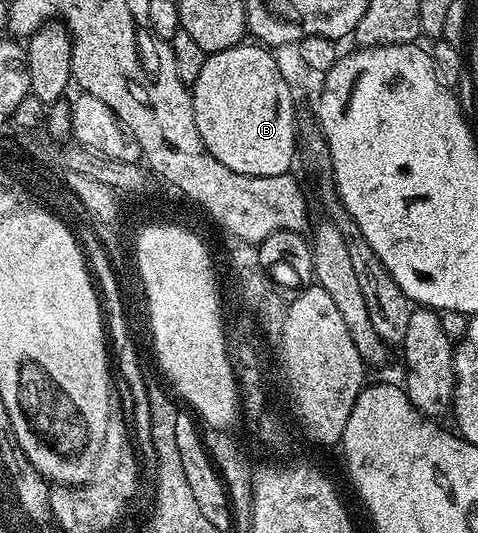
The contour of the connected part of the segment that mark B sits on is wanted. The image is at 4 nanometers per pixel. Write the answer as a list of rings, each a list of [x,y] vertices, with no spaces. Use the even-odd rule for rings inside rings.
[[[244,41],[224,51],[208,54],[201,68],[201,77],[197,77],[194,87],[190,88],[193,101],[193,113],[197,121],[197,133],[205,141],[205,149],[221,161],[233,173],[245,173],[257,177],[277,177],[292,170],[291,162],[297,152],[297,122],[295,123],[295,103],[291,100],[291,87],[266,46]]]

